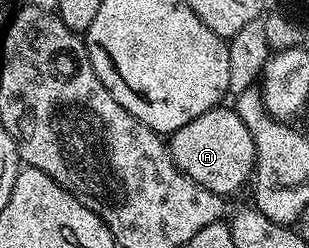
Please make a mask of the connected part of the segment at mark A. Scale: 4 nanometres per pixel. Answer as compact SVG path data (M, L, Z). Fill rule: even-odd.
M217 107L198 115L186 127L170 134L167 142L172 162L194 183L221 195L236 193L253 180L256 167L255 140L232 107Z

